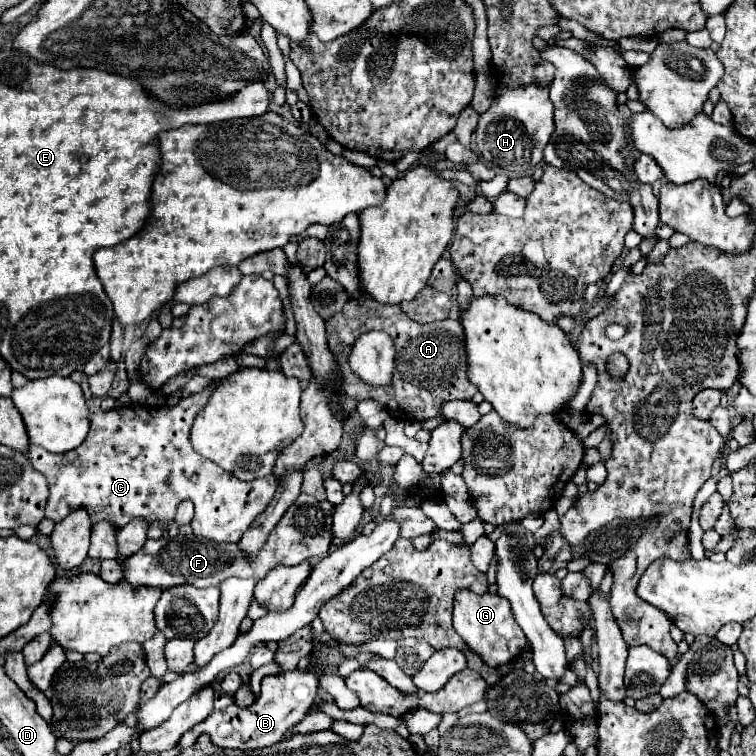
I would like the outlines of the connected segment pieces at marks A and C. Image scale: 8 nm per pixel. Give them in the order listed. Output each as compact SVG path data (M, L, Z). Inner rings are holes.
M350 299L344 309L326 321L328 347L336 355L344 371L346 393L354 399L374 399L382 403L390 415L396 419L408 421L426 421L440 415L440 409L446 401L454 399L472 399L476 387L466 379L466 337L462 331L462 323L458 319L434 321L428 325L420 325L404 315L402 307L374 303L374 299ZM368 331L386 331L396 347L396 367L392 381L386 387L370 387L366 381L360 381L358 375L346 371L346 357L350 353L350 343L356 337Z
M212 379L204 391L182 397L172 409L166 405L146 407L138 403L116 407L112 411L92 409L90 433L74 451L56 455L30 445L28 457L34 469L48 479L50 487L46 517L58 523L74 507L84 505L94 523L110 521L116 527L124 527L130 519L144 517L150 523L162 519L164 529L168 529L178 503L190 499L196 507L190 523L194 535L218 543L236 543L254 517L262 513L274 497L276 483L272 475L250 483L240 481L194 451L190 443L190 427L198 411L208 403L212 389L222 381L224 379Z

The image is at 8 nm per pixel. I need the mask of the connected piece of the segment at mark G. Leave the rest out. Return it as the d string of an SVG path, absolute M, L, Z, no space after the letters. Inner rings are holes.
M458 589L454 599L454 629L468 643L468 647L476 651L492 667L510 663L528 645L526 637L522 635L522 629L518 627L518 623L514 623L510 601L500 597L498 593L478 595L470 589Z

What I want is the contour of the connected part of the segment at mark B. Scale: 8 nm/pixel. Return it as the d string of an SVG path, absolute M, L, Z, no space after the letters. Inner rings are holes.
M312 661L308 665L308 669L304 669L304 671L294 669L294 671L282 671L280 675L264 677L262 679L262 695L260 695L260 699L256 699L254 705L250 705L248 709L228 705L222 711L212 711L208 719L198 723L198 727L192 727L188 733L184 733L184 737L180 739L180 743L176 747L180 751L192 747L200 733L208 733L212 737L212 743L216 747L224 747L224 749L246 751L246 749L272 747L284 739L284 735L290 727L298 725L304 719L304 715L308 713L310 705L316 699L316 691L318 691L318 665L314 665Z

